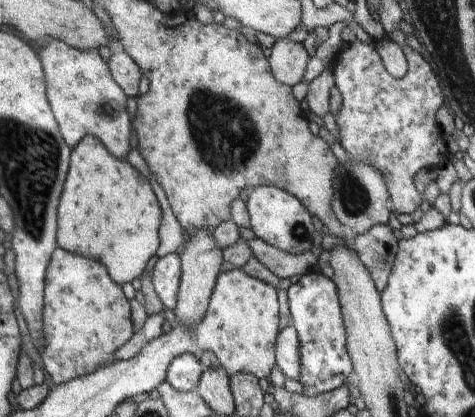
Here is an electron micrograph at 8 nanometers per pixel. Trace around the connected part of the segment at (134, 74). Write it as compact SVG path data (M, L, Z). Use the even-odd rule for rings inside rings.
M125 52L111 53L111 58L109 58L107 64L111 77L123 90L123 93L127 97L139 97L139 84L142 79L142 73L135 60Z

